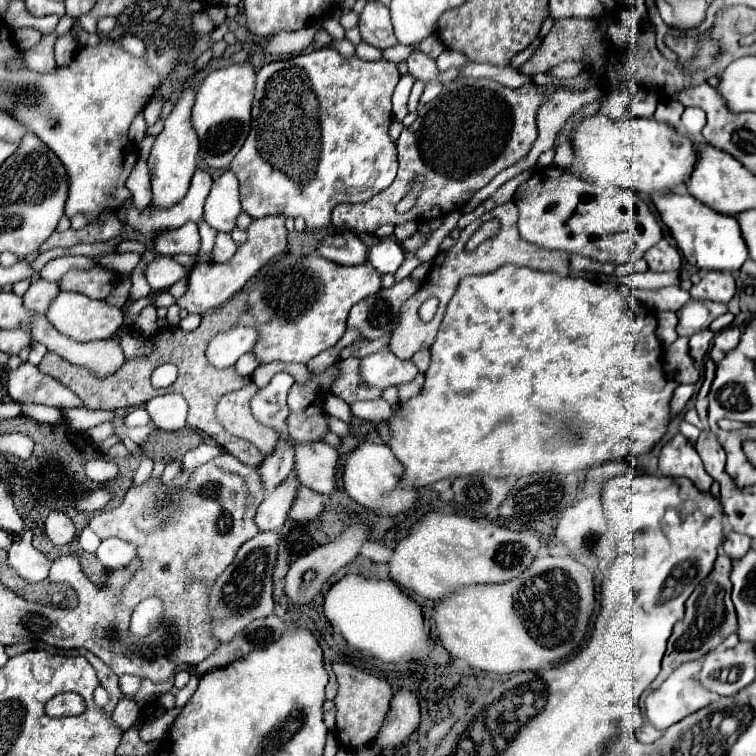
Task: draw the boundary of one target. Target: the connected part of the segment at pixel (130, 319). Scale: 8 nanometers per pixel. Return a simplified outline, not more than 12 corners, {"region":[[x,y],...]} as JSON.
{"region":[[152,295],[146,299],[136,301],[128,309],[124,319],[124,327],[134,323],[144,307],[152,305]]}

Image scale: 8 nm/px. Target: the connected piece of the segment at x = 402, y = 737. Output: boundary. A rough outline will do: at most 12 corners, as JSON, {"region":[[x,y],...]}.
{"region":[[402,689],[376,737],[398,749],[418,729],[418,699]]}

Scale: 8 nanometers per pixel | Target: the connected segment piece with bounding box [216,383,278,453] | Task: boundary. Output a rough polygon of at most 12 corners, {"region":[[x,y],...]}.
{"region":[[254,383],[226,393],[216,419],[232,435],[274,449],[274,429],[262,427],[250,411]]}

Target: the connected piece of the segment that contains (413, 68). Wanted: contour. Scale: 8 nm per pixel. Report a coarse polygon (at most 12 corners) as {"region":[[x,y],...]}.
{"region":[[414,49],[408,73],[424,83],[436,81],[432,57]]}

